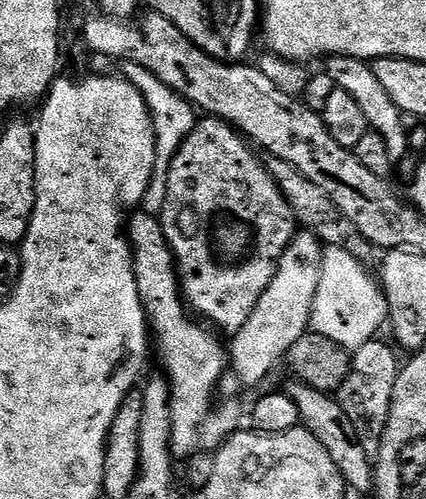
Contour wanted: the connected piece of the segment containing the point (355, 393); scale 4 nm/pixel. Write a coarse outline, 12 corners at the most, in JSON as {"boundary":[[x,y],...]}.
{"boundary":[[380,339],[355,350],[338,391],[375,459],[398,360]]}

